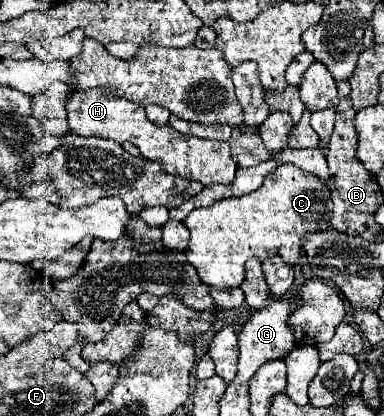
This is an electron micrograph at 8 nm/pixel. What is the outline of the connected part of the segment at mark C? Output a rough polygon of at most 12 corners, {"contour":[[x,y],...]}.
{"contour":[[278,165],[256,191],[194,209],[186,257],[240,287],[248,257],[294,265],[330,189]]}

